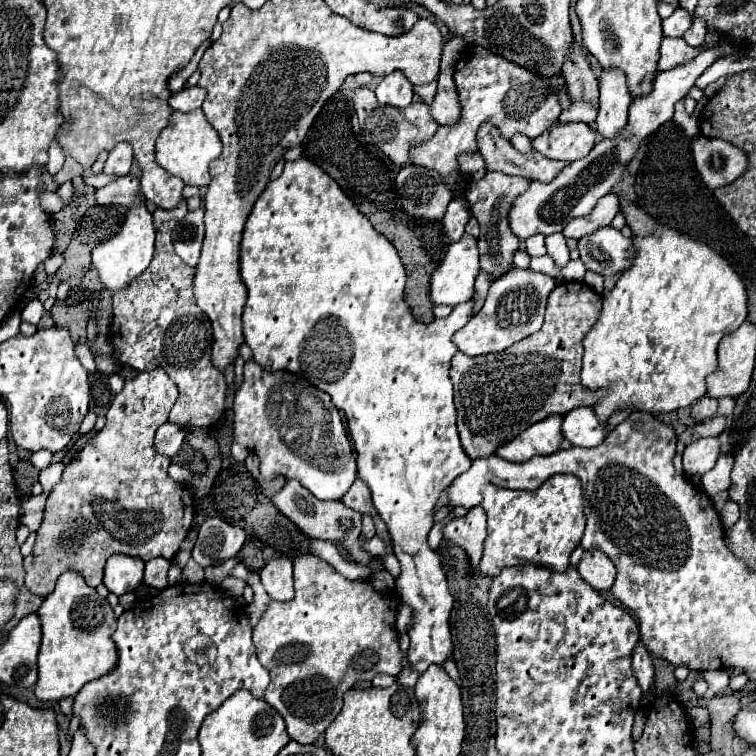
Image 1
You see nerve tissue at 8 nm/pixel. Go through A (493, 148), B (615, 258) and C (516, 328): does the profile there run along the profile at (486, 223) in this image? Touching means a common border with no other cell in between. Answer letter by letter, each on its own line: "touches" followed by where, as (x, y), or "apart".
A: touches (511, 175)
B: apart
C: touches (502, 274)

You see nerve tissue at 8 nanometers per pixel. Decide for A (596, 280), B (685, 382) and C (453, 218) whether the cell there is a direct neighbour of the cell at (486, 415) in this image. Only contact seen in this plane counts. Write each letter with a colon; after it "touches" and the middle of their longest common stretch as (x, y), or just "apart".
A: touches (591, 288)
B: touches (583, 350)
C: apart

